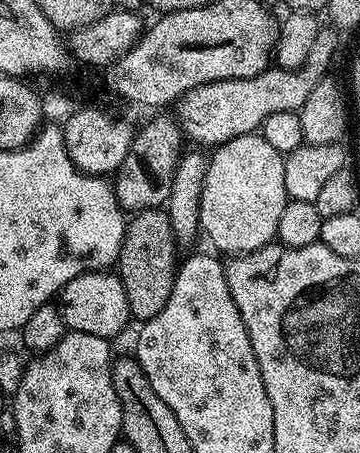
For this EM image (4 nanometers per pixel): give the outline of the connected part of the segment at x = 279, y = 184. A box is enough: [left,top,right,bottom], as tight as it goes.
[200,132,290,256]

